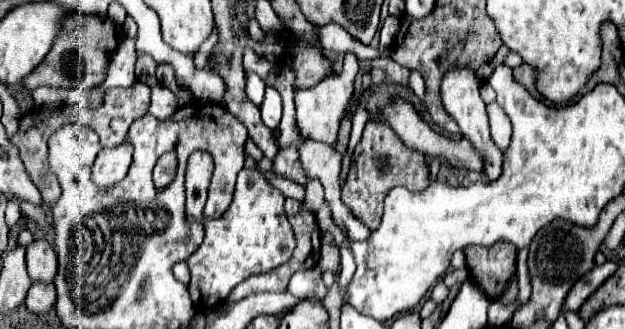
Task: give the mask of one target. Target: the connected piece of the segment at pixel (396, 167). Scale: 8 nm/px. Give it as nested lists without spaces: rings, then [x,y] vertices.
[[[371,120],[363,130],[361,142],[355,146],[353,164],[347,182],[343,184],[341,198],[357,220],[361,220],[369,230],[377,230],[383,214],[385,194],[395,186],[405,186],[411,192],[425,190],[429,186],[429,168],[425,156],[413,148],[407,148],[389,124]]]

